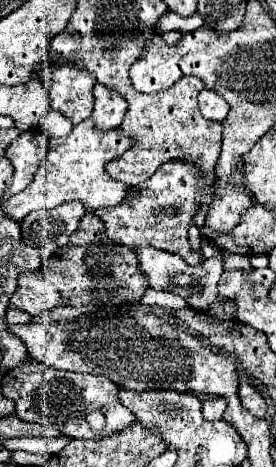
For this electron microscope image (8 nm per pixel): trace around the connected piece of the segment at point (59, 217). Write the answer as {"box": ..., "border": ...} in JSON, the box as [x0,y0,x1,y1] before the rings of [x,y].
{"box":[21,200,87,252],"border":[[[79,200],[61,204],[53,210],[33,212],[21,222],[23,242],[33,248],[45,248],[49,252],[55,252],[69,242],[85,212],[87,210]]]}

